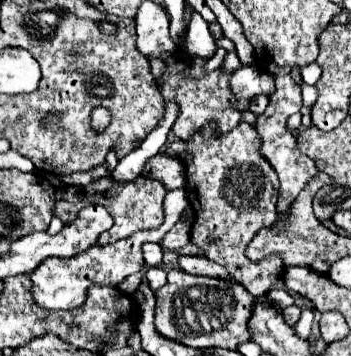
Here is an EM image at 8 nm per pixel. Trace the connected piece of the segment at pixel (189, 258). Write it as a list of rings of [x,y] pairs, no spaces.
[[[179,255],[179,267],[191,275],[207,275],[207,277],[227,277],[227,269],[217,265],[215,261],[203,255]]]

